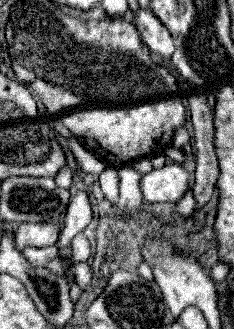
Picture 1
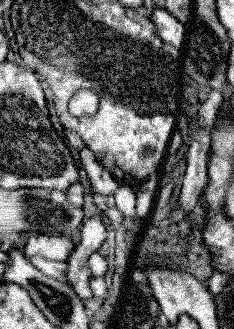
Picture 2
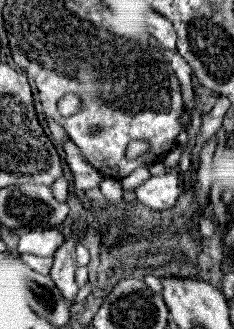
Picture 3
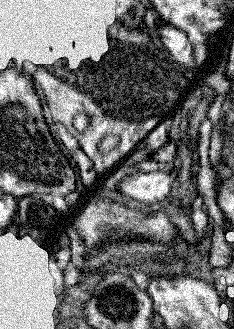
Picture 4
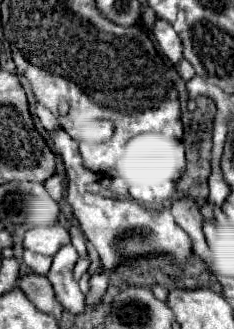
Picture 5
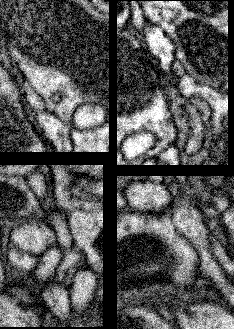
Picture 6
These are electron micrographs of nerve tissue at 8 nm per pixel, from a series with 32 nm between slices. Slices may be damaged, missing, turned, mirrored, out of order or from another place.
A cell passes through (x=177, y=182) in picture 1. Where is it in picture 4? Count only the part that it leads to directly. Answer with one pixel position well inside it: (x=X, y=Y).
(x=152, y=188)

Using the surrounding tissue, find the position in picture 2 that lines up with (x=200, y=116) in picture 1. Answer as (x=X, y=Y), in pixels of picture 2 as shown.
(x=197, y=126)

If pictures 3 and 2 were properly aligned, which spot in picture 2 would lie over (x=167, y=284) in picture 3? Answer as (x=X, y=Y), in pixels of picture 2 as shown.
(x=157, y=280)

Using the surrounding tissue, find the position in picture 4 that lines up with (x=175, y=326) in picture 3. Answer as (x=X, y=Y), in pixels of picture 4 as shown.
(x=158, y=318)

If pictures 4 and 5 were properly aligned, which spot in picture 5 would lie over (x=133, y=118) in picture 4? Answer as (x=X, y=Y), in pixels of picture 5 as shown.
(x=127, y=111)

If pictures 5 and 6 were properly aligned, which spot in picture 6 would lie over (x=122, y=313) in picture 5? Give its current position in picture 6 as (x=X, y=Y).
(x=121, y=325)

